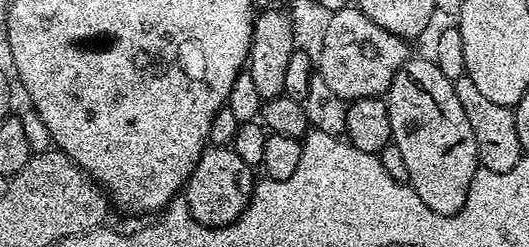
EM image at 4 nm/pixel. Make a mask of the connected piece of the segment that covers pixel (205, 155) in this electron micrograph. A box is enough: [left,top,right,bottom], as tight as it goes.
[182,146,258,228]

